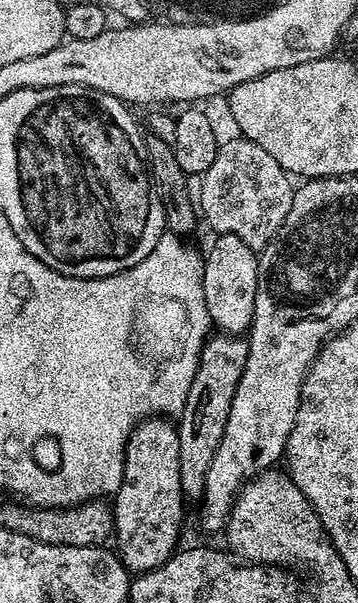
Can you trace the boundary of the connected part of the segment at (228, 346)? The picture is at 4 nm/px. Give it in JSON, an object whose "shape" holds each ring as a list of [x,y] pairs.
{"shape":[[[212,333],[201,350],[199,367],[195,373],[193,384],[189,388],[189,396],[183,405],[183,411],[177,415],[179,432],[179,459],[181,460],[181,488],[188,499],[202,499],[205,478],[209,476],[209,464],[217,456],[217,448],[221,448],[221,436],[225,436],[225,420],[229,420],[229,408],[233,408],[233,396],[237,392],[237,384],[241,380],[241,372],[245,372],[245,360],[249,356],[247,338],[233,334]]]}

